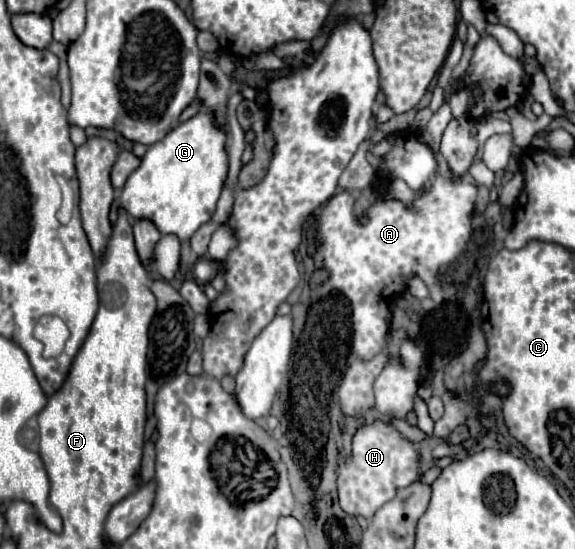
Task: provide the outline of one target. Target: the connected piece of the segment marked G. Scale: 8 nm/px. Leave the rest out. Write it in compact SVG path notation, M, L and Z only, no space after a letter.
M207 110L181 122L167 138L149 146L141 166L127 178L121 196L113 202L111 222L117 218L117 208L125 208L133 218L149 218L161 234L177 234L179 240L189 240L215 214L229 172L227 140L227 128L217 126L215 116Z

